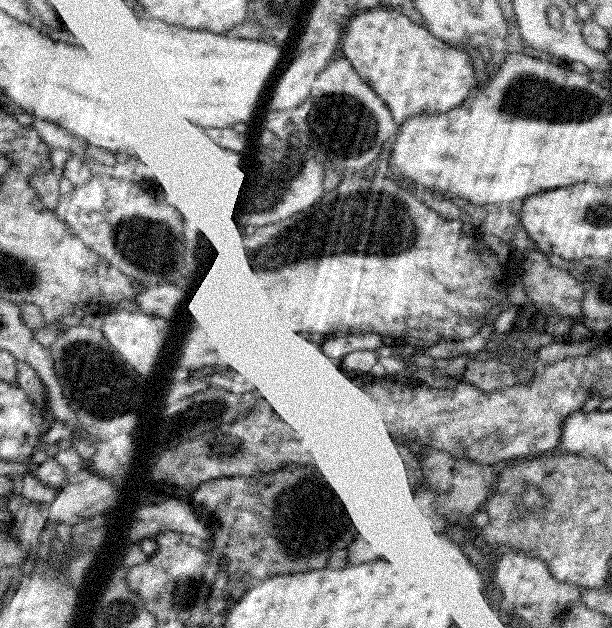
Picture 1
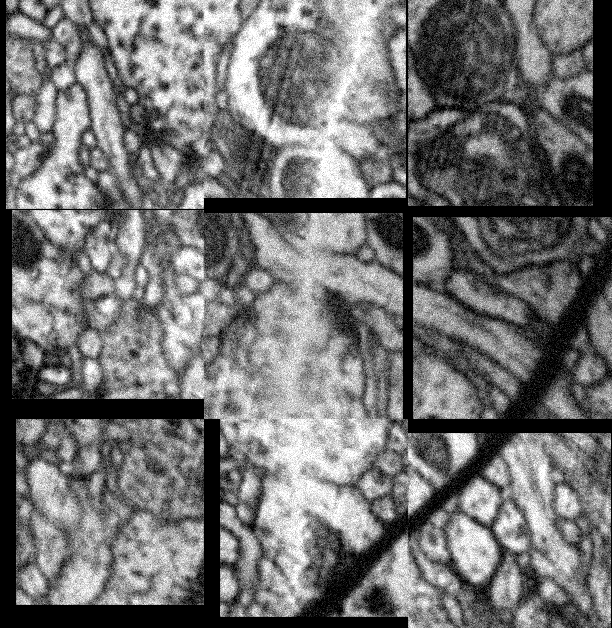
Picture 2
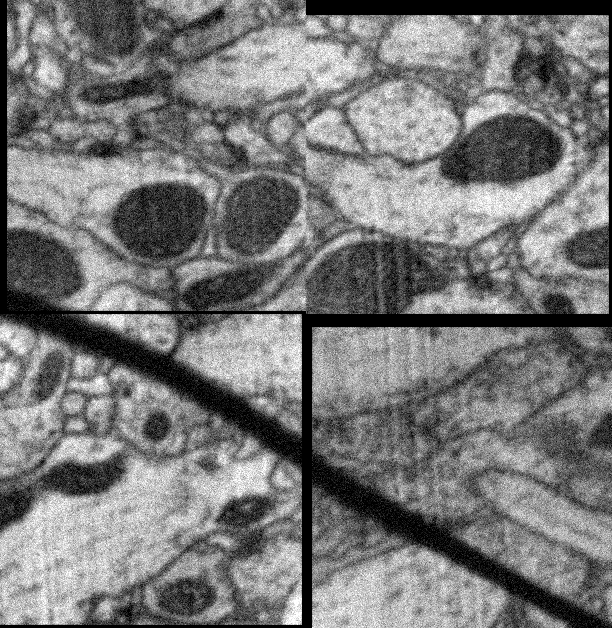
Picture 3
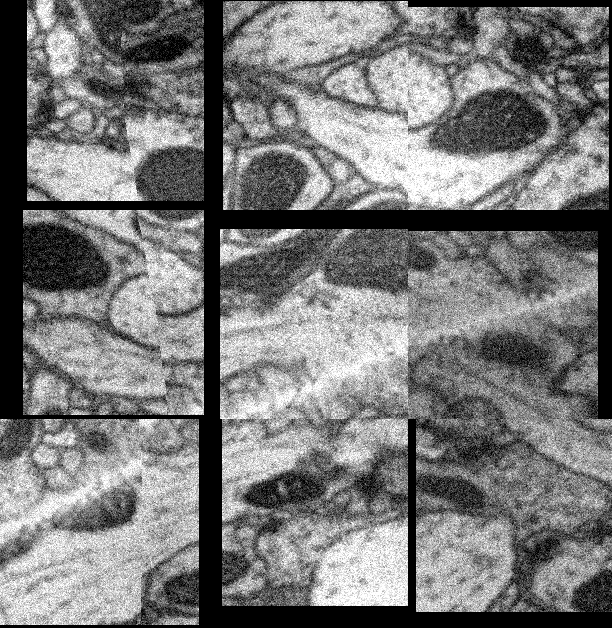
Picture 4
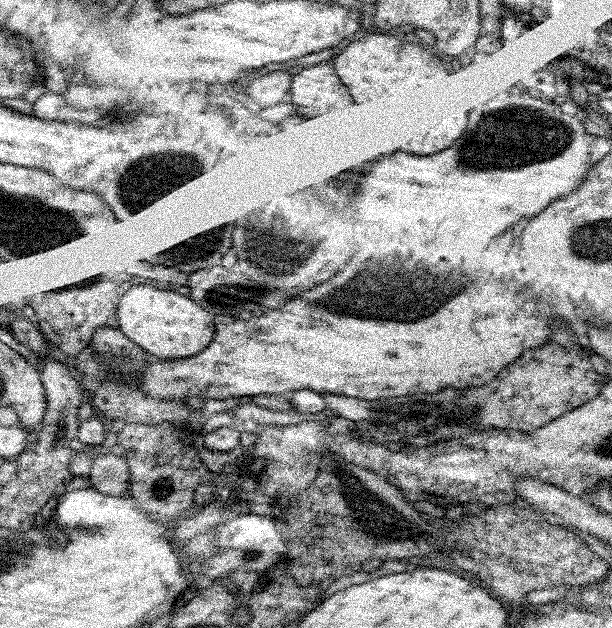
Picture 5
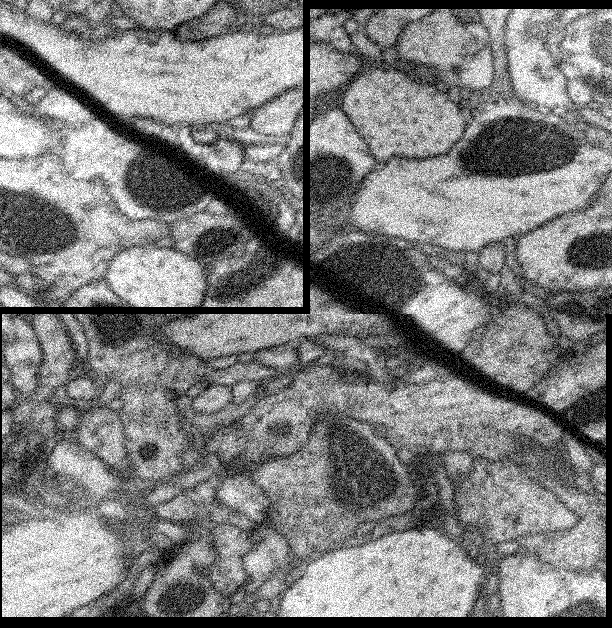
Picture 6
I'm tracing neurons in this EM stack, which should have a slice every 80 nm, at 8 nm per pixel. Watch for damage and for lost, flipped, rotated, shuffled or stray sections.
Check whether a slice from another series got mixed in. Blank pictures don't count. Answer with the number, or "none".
2

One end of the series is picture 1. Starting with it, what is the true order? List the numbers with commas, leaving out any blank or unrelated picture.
1, 6, 5, 3, 4

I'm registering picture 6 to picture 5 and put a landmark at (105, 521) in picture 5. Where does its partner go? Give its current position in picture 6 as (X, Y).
(91, 477)

